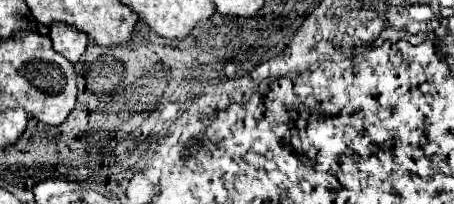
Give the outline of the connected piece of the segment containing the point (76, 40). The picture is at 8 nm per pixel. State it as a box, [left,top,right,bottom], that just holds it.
[50,22,88,64]

